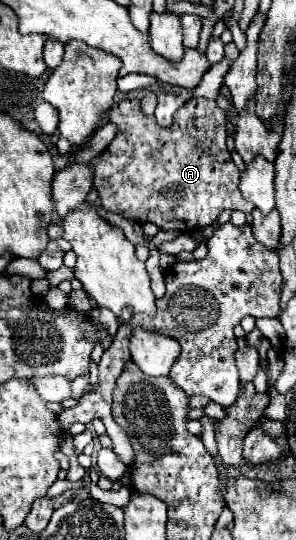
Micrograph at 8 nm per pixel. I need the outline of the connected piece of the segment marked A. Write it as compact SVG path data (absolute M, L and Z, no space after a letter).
M190 99L186 101L174 117L174 125L168 129L158 127L154 117L146 117L140 109L140 101L118 101L108 119L118 127L112 143L90 161L94 167L94 185L100 195L100 205L122 217L128 217L138 223L154 223L160 229L176 229L176 231L192 231L196 227L212 225L224 209L238 209L250 213L254 205L250 205L240 189L240 171L234 165L228 149L226 149L226 115L210 99Z

